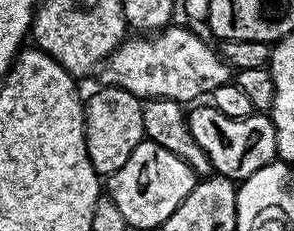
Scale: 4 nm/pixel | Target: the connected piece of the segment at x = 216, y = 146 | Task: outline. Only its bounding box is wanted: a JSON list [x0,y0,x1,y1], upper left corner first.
[188,104,277,184]

